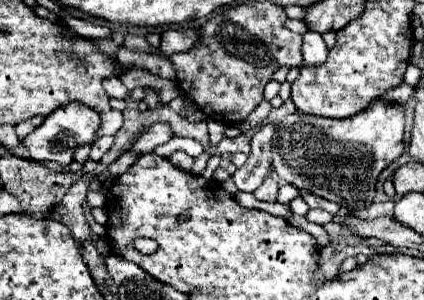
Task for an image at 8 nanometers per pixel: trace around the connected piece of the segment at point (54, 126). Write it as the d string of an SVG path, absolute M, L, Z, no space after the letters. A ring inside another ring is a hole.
M70 102L68 106L62 106L62 108L54 110L50 116L46 116L42 126L38 126L34 132L30 132L20 142L26 146L26 150L30 152L34 162L54 160L54 162L60 162L60 164L70 164L74 150L82 144L92 144L98 128L100 128L98 112L94 112L92 108L88 108L84 104Z

